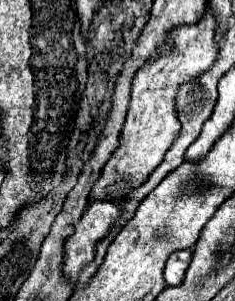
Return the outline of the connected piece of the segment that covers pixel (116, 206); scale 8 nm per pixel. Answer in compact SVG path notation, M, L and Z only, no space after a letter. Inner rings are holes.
M95 201L89 203L83 217L75 225L75 233L65 243L65 263L63 263L63 275L77 283L77 277L83 269L83 265L89 263L95 255L95 245L105 233L109 231L109 225L123 215L123 203L111 203L111 201Z

